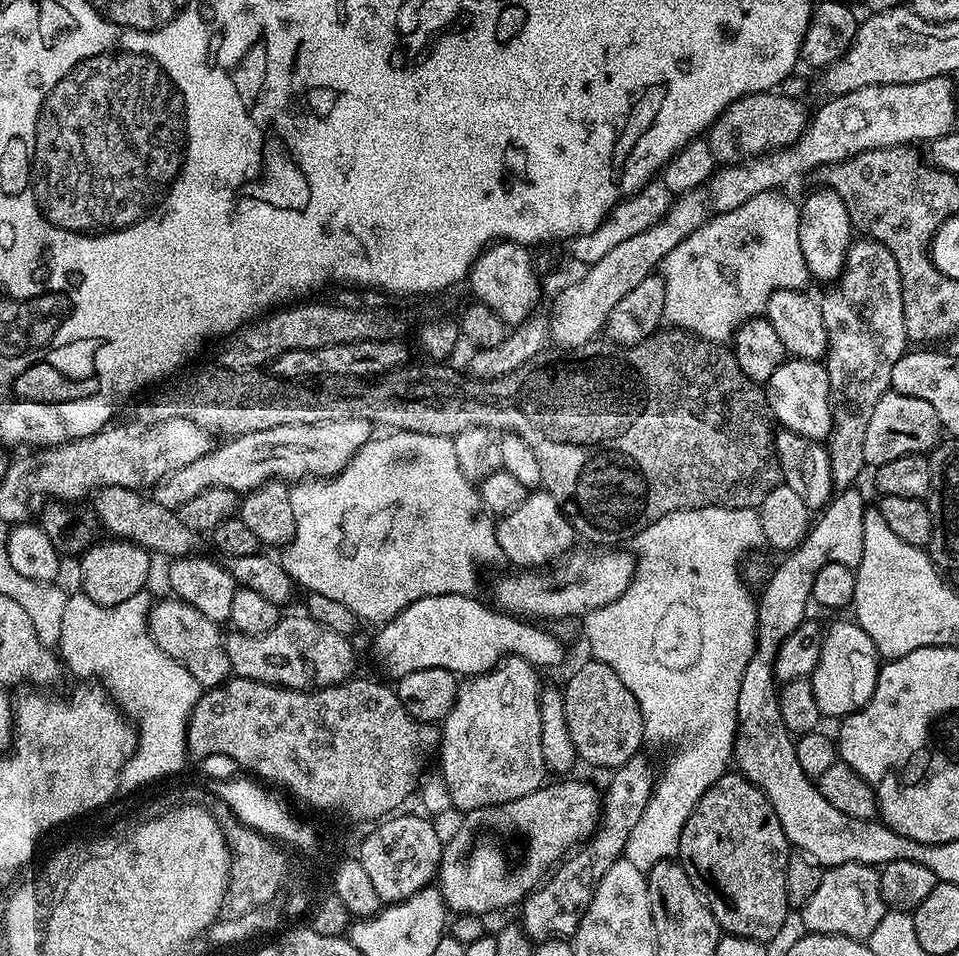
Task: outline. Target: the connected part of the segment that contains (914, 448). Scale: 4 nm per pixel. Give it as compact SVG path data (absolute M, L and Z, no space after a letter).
M889 390L882 398L878 398L874 406L874 414L870 414L870 422L866 426L864 439L864 462L868 466L879 466L892 459L902 458L904 455L928 454L940 443L941 439L940 419L938 414L934 414L934 406L930 406L930 402L922 402L922 398L910 398L906 394Z

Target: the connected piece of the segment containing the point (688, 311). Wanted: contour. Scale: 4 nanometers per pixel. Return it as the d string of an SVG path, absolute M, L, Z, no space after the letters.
M779 191L763 192L754 198L750 198L742 206L738 206L734 210L730 210L721 216L713 216L707 220L698 230L694 230L694 234L690 234L678 246L674 246L674 250L670 250L665 258L658 265L658 275L664 281L664 306L662 311L663 319L668 319L673 329L682 332L691 332L694 336L701 336L703 340L713 342L728 342L733 339L736 329L740 325L747 323L759 317L765 311L767 300L775 291L786 289L803 289L804 283L809 283L808 267L802 258L802 250L798 242L798 226L800 225L800 210L794 203L791 204Z

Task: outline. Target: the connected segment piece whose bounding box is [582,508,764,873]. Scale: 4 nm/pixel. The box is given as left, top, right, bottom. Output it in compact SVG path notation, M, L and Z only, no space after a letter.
M712 508L706 512L692 512L684 513L684 515L670 516L667 520L660 521L656 528L652 528L652 531L645 531L641 537L633 540L630 544L631 549L634 548L634 559L636 562L636 575L632 577L630 586L624 591L624 593L618 597L613 604L605 604L599 606L594 611L587 613L583 617L582 623L584 623L584 636L588 639L588 648L595 659L602 661L606 666L610 666L610 670L614 670L614 674L618 674L618 678L622 678L622 682L626 686L626 690L630 690L630 694L634 694L634 702L638 702L640 707L640 713L644 719L644 734L649 741L657 740L660 744L676 744L680 740L680 749L669 758L664 764L664 776L662 775L656 781L656 787L654 789L654 794L650 798L650 802L646 806L646 810L642 810L642 818L638 818L638 823L635 824L634 830L630 830L630 838L626 838L626 844L624 846L624 858L630 862L634 862L634 866L638 870L642 870L647 873L654 865L658 862L673 859L677 853L680 851L680 835L682 834L682 826L686 826L686 818L690 818L690 814L694 810L694 806L702 798L702 794L706 794L706 790L710 786L714 786L714 782L718 782L718 778L725 775L729 771L730 761L734 756L734 743L736 740L736 707L738 706L738 686L742 682L742 670L746 670L746 662L750 662L752 657L752 651L756 649L756 600L753 597L748 597L748 588L744 585L744 580L740 577L740 559L747 554L751 548L761 547L764 544L764 535L762 534L762 526L760 525L760 514L755 508Z

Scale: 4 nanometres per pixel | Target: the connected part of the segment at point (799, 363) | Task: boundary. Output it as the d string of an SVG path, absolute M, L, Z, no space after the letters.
M790 358L781 363L774 369L764 383L763 394L765 405L771 414L771 417L781 423L780 426L792 433L798 433L799 436L806 437L808 440L822 442L832 431L832 409L828 401L829 398L829 374L827 367L815 360L802 360L800 358Z

